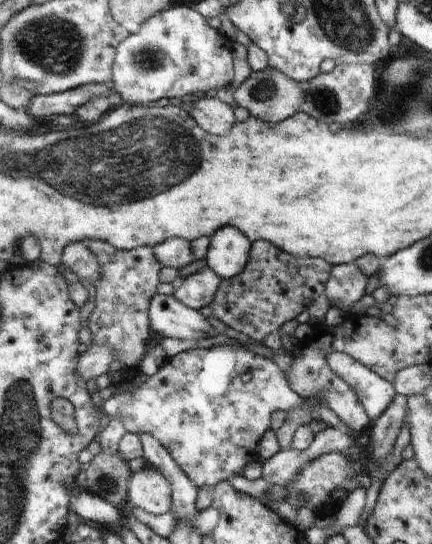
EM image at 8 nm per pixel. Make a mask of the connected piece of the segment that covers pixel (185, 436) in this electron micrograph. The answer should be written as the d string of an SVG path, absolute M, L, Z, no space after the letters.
M219 344L187 350L168 358L157 373L147 376L147 381L139 389L129 391L128 388L112 395L103 402L102 409L110 420L119 420L127 432L143 430L158 439L178 463L179 469L199 489L203 485L215 487L235 475L243 475L243 469L251 463L251 457L257 451L259 439L271 428L271 413L278 409L288 412L298 410L305 403L291 389L286 375L273 361L259 354L253 355L243 346Z

